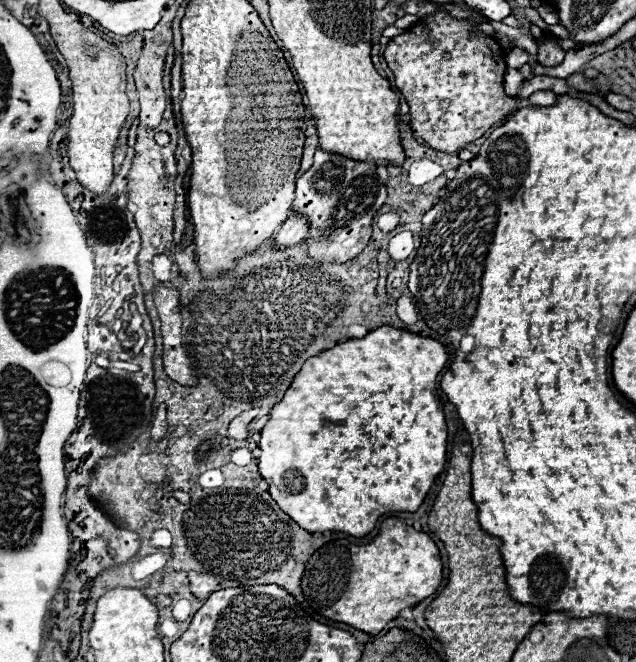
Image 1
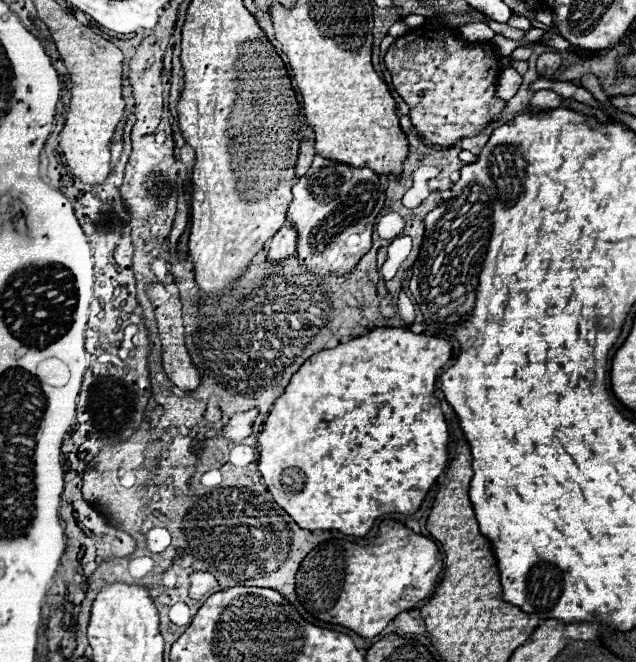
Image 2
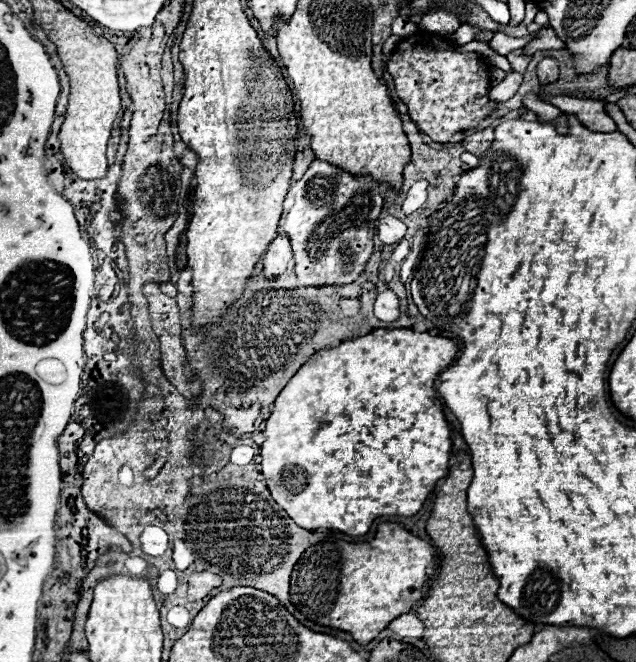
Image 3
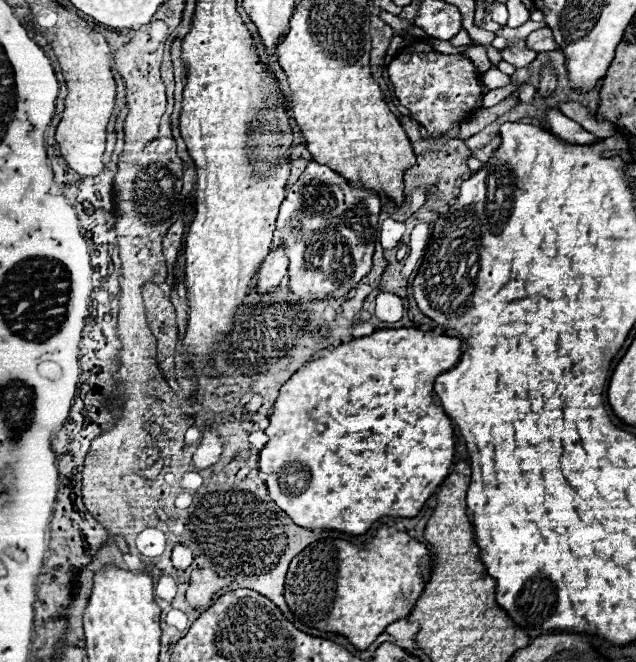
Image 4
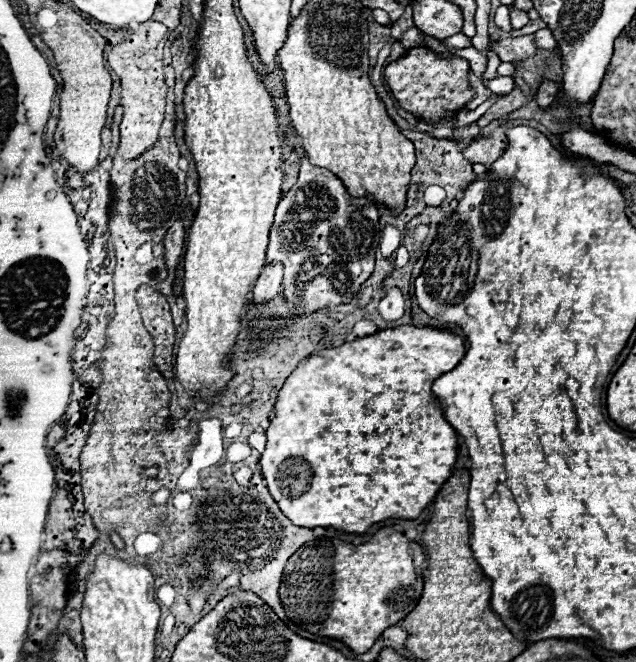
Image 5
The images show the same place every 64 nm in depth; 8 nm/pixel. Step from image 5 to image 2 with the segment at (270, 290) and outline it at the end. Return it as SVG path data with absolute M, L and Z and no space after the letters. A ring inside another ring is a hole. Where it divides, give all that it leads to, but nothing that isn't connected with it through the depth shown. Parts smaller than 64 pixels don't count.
M286 224L272 236L270 246L268 246L268 258L284 260L296 252L296 244L298 244L298 232L290 224Z

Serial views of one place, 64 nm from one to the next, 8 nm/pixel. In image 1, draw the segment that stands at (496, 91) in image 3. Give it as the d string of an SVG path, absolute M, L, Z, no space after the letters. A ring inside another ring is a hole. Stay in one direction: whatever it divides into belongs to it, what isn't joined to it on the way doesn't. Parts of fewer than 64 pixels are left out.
M508 68L506 70L504 88L506 88L506 94L508 96L516 96L516 92L518 92L518 88L520 88L522 82L524 82L524 78L522 78L522 74L518 70L514 70L514 68Z

